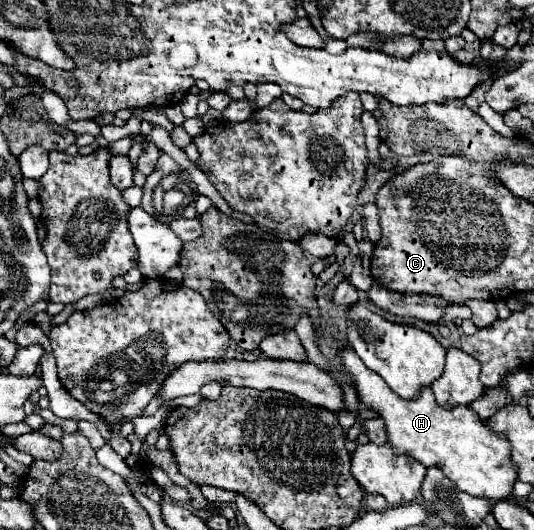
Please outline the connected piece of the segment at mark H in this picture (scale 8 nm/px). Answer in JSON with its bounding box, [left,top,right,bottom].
[338,347,518,501]

